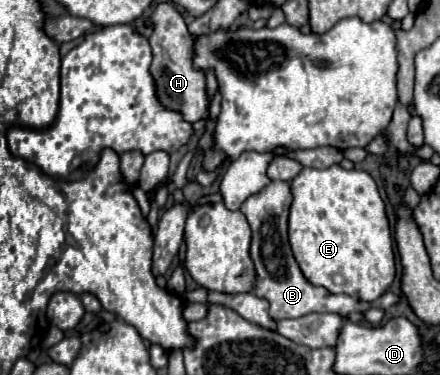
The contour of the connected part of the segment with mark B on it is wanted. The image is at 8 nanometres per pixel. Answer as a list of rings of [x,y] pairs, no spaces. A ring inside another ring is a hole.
[[[272,181],[260,193],[248,197],[242,205],[242,213],[246,215],[250,229],[254,233],[262,233],[266,227],[264,243],[252,243],[250,245],[250,253],[252,253],[252,261],[254,261],[254,269],[256,269],[256,285],[254,285],[252,293],[270,303],[268,315],[274,321],[298,319],[298,317],[304,317],[308,313],[336,313],[346,321],[346,317],[352,311],[368,311],[370,307],[384,307],[386,309],[386,307],[399,301],[399,297],[391,291],[386,291],[374,303],[366,303],[366,301],[360,301],[360,299],[350,297],[350,295],[334,295],[324,287],[312,285],[302,275],[302,271],[300,271],[300,267],[292,255],[290,243],[288,243],[288,209],[290,209],[290,203],[292,203],[290,185],[284,181]]]

